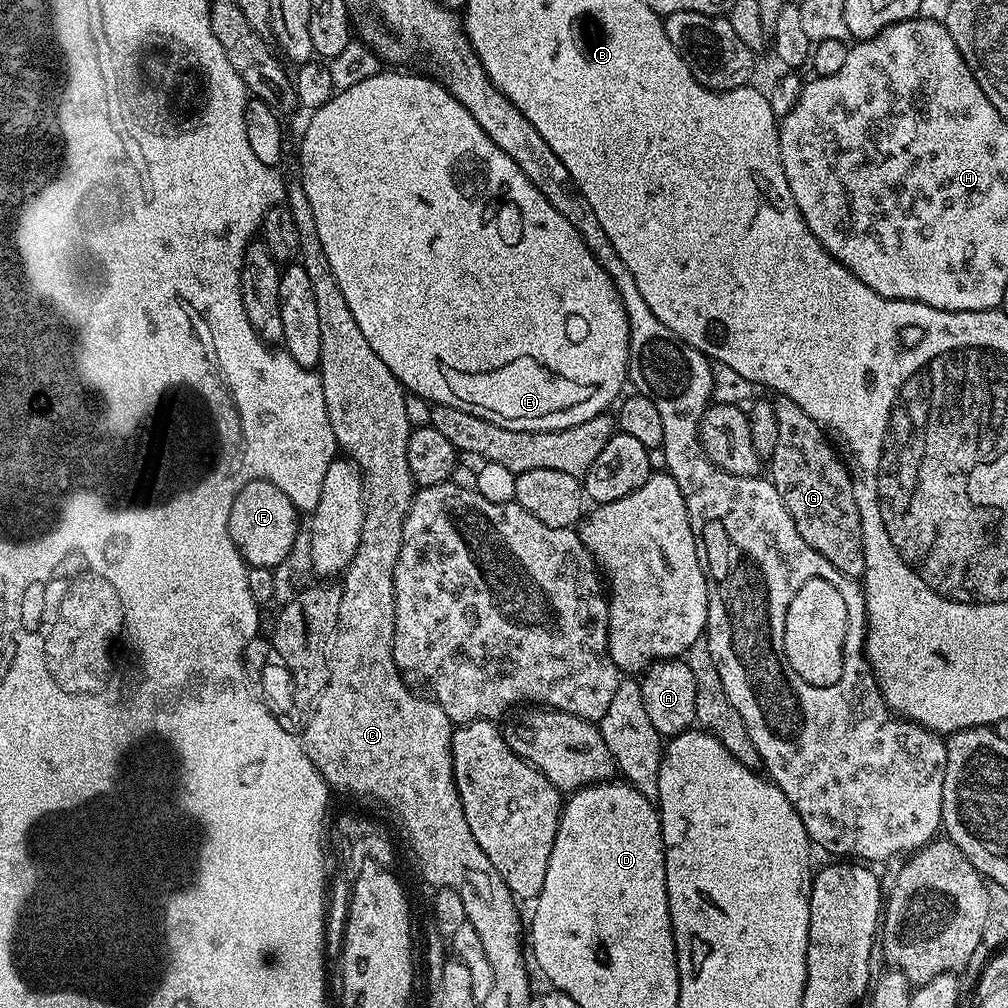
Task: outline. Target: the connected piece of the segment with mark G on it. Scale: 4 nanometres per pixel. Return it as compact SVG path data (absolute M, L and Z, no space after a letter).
M776 396L771 403L778 422L777 446L770 457L772 484L778 494L782 494L782 502L786 502L786 510L790 510L790 518L794 518L794 526L798 526L798 534L802 534L806 546L814 546L814 550L818 550L818 554L822 554L822 558L826 558L826 562L834 565L842 575L859 581L864 575L866 558L862 518L854 498L852 473L824 429L818 426L818 422L814 422L814 418L810 418L810 414L806 414L806 410L802 410L802 406L798 406L798 402L790 402L790 398L785 396Z

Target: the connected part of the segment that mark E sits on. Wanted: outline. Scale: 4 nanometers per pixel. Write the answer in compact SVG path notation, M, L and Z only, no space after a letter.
M380 70L375 76L366 78L356 86L349 89L337 91L320 108L311 113L308 125L304 128L304 137L300 140L300 176L298 182L304 188L306 198L310 198L310 210L314 210L314 222L318 230L318 238L322 238L322 250L326 250L326 259L330 261L330 270L334 270L334 278L338 282L338 290L346 297L346 303L350 306L350 314L354 314L354 322L358 322L358 327L362 329L362 334L366 342L370 342L370 350L390 366L390 370L399 378L400 383L413 396L421 396L423 400L432 404L445 404L446 406L458 406L466 414L474 414L478 418L486 418L486 422L494 422L494 426L502 426L506 430L534 430L535 432L545 432L546 430L562 430L570 426L578 426L578 422L586 422L586 418L594 418L600 412L608 412L617 403L618 397L625 391L626 381L628 380L628 347L630 346L630 326L626 318L626 310L622 306L622 298L606 270L594 258L594 254L586 246L582 234L550 206L550 202L541 192L536 189L534 182L522 174L518 162L510 158L497 144L495 144L474 122L470 110L462 106L462 102L454 99L449 92L444 89L444 85L439 80L427 75L411 76L408 70Z

